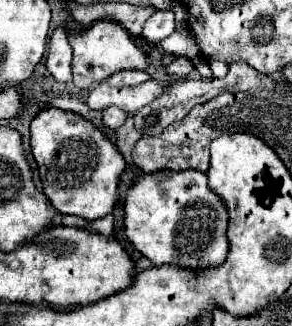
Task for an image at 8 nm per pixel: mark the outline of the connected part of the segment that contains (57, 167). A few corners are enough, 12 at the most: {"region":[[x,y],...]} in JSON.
{"region":[[43,109],[29,145],[59,213],[113,211],[125,159],[73,111]]}

